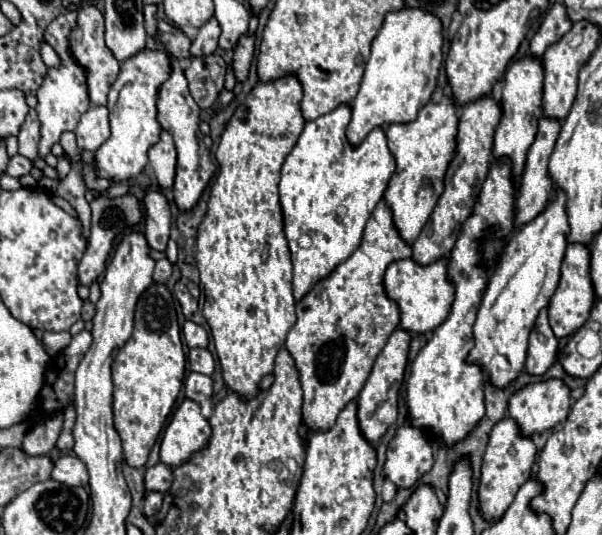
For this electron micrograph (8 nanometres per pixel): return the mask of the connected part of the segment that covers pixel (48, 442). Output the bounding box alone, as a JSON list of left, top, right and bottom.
[21,413,63,455]

